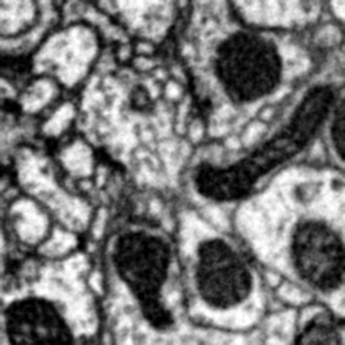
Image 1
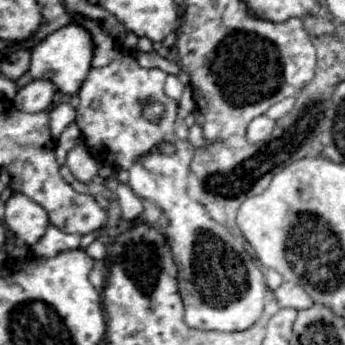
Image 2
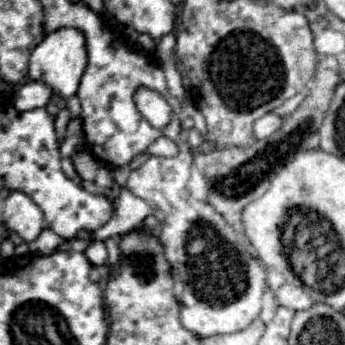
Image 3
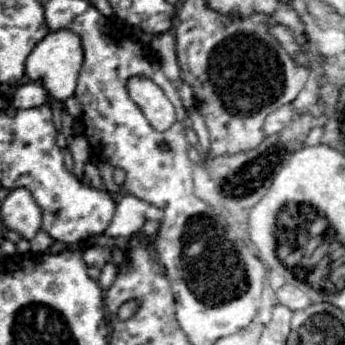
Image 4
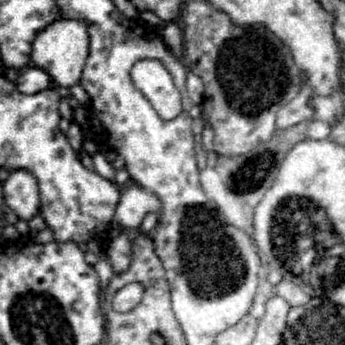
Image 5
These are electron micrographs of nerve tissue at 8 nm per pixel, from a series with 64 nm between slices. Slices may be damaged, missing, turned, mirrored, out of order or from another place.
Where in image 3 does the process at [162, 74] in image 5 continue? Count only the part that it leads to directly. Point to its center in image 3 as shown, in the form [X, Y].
[152, 106]

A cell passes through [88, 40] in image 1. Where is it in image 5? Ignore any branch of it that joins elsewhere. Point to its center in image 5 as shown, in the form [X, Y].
[62, 48]

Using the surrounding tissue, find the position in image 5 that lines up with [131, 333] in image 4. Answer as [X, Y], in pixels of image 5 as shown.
[127, 322]

